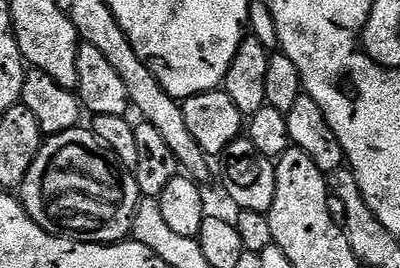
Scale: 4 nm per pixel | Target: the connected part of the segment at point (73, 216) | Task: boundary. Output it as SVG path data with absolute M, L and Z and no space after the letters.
M77 127L70 131L51 134L41 144L26 179L18 190L18 200L24 210L50 235L70 237L78 241L91 241L93 245L115 245L132 232L136 205L140 202L140 189L135 176L117 161L116 156L97 140L91 128Z

